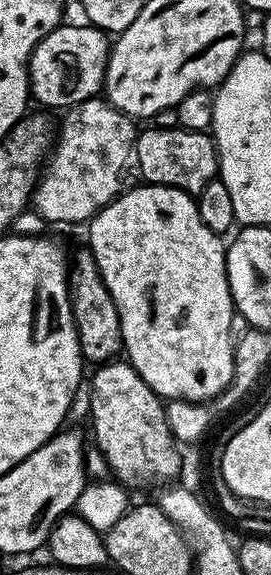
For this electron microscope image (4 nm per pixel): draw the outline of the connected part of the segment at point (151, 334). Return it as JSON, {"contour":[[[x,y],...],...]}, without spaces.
{"contour":[[[146,184],[130,187],[129,191],[121,193],[102,208],[92,220],[88,221],[89,243],[87,248],[93,253],[94,261],[101,273],[105,286],[114,299],[121,319],[122,338],[124,340],[124,355],[133,369],[141,375],[143,382],[151,386],[151,390],[166,401],[184,400],[186,402],[213,402],[225,391],[233,380],[233,349],[235,347],[235,331],[233,332],[233,318],[235,309],[229,289],[227,270],[225,269],[226,241],[204,224],[197,209],[197,201],[192,195],[178,188],[168,188],[166,184]]]}

